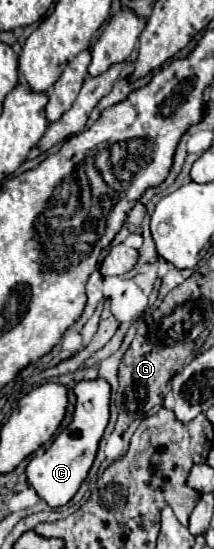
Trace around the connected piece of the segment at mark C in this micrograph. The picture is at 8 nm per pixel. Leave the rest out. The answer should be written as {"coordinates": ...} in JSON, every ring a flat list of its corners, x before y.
{"coordinates":[[104,379,80,381,74,387,74,393,76,393,76,407,70,427,62,431,42,455,34,455,26,467,28,483,34,487,38,497,42,497,50,507,66,505,76,495,78,487,86,479,96,459,98,443,110,419,110,385]]}

